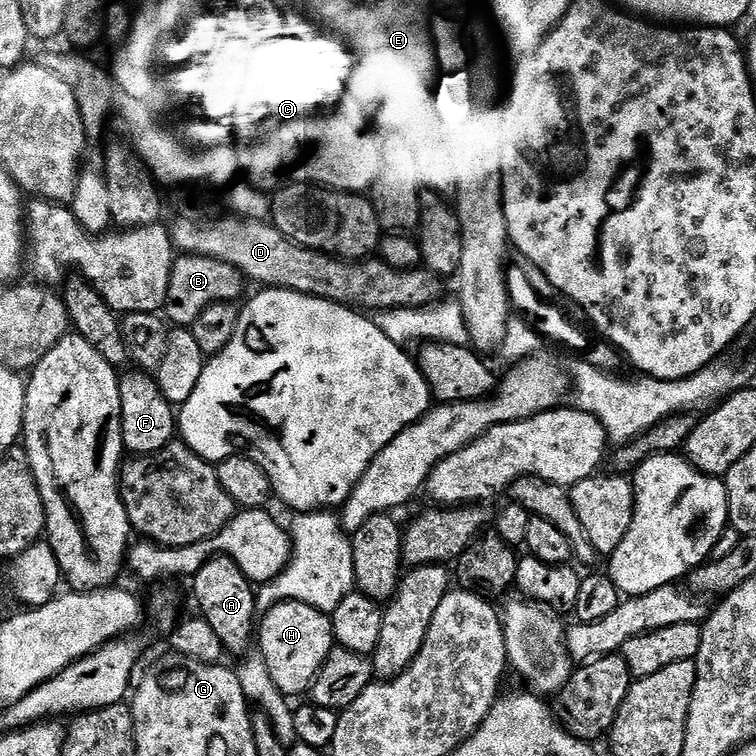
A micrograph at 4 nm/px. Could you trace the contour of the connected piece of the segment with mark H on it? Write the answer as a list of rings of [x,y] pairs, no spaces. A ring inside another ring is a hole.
[[[282,601],[263,613],[258,624],[258,651],[266,660],[275,686],[287,698],[300,696],[303,692],[305,695],[311,689],[333,646],[331,619],[314,606],[302,602]]]

